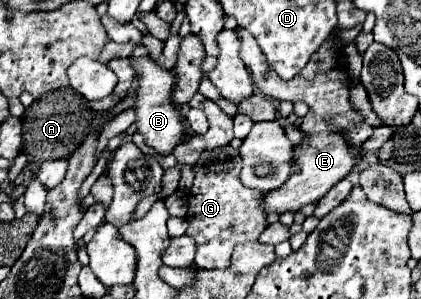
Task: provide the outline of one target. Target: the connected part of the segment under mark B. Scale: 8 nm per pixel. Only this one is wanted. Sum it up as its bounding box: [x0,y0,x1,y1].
[129,56,185,154]

